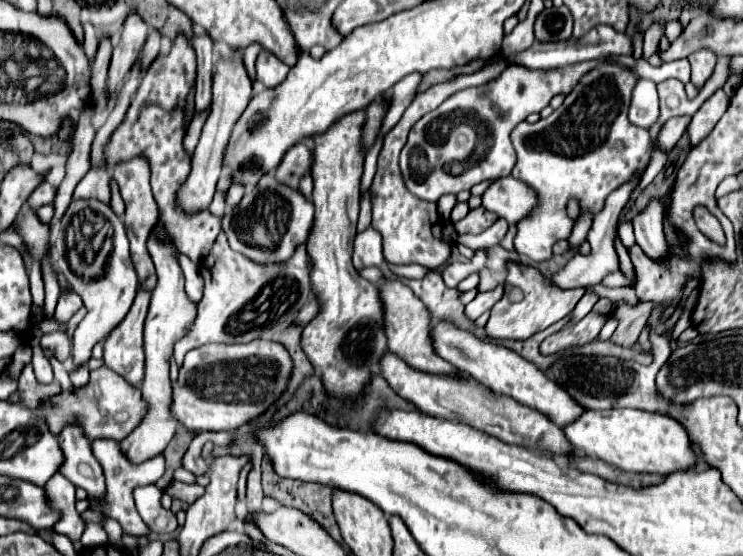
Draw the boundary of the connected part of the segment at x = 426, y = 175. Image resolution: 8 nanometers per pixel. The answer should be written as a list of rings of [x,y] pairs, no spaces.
[[[589,60],[589,62],[559,66],[551,70],[527,70],[521,66],[507,66],[495,80],[483,86],[465,88],[453,94],[439,108],[435,108],[433,112],[427,112],[421,120],[417,120],[417,124],[413,124],[409,132],[409,138],[401,150],[401,172],[409,192],[421,200],[437,202],[443,194],[457,194],[461,190],[471,190],[475,184],[487,178],[509,176],[517,162],[513,144],[509,140],[511,130],[519,122],[523,122],[529,114],[541,112],[545,106],[549,106],[553,96],[557,94],[567,96],[577,86],[581,76],[585,76],[589,70],[593,70],[601,62],[607,62],[607,60]]]

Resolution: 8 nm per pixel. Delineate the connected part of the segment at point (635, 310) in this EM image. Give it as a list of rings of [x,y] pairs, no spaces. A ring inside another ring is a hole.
[[[625,300],[613,302],[613,314],[617,316],[619,326],[611,340],[619,346],[633,346],[645,324],[649,322],[653,306],[653,302],[639,302],[637,306],[629,306]]]

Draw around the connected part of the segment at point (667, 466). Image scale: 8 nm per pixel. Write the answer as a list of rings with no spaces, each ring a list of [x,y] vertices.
[[[585,410],[577,420],[563,428],[563,434],[577,450],[583,450],[587,456],[599,458],[627,472],[655,472],[667,476],[691,466],[695,460],[687,432],[679,422],[671,420],[669,416],[643,410]]]

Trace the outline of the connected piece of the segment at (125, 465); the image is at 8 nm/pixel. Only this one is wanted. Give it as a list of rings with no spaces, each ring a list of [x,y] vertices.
[[[93,440],[93,454],[97,456],[99,464],[103,466],[105,472],[105,480],[107,480],[107,494],[103,500],[91,500],[91,508],[103,510],[105,514],[109,514],[111,518],[115,518],[121,524],[121,532],[123,536],[133,536],[133,538],[141,538],[141,540],[149,540],[151,530],[147,528],[147,524],[141,520],[135,502],[133,502],[133,488],[137,486],[145,486],[145,484],[155,484],[163,472],[165,472],[165,460],[163,456],[157,456],[153,460],[147,460],[143,464],[131,464],[119,450],[119,442],[115,440]]]

